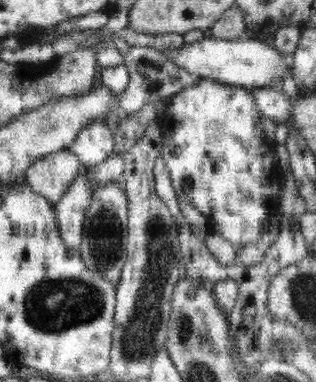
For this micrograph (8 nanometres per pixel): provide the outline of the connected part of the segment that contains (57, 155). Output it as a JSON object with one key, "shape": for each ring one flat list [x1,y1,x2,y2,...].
{"shape":[[61,149,29,166,23,182,27,182,33,192,55,204,77,178,80,166,80,160,73,151]]}

